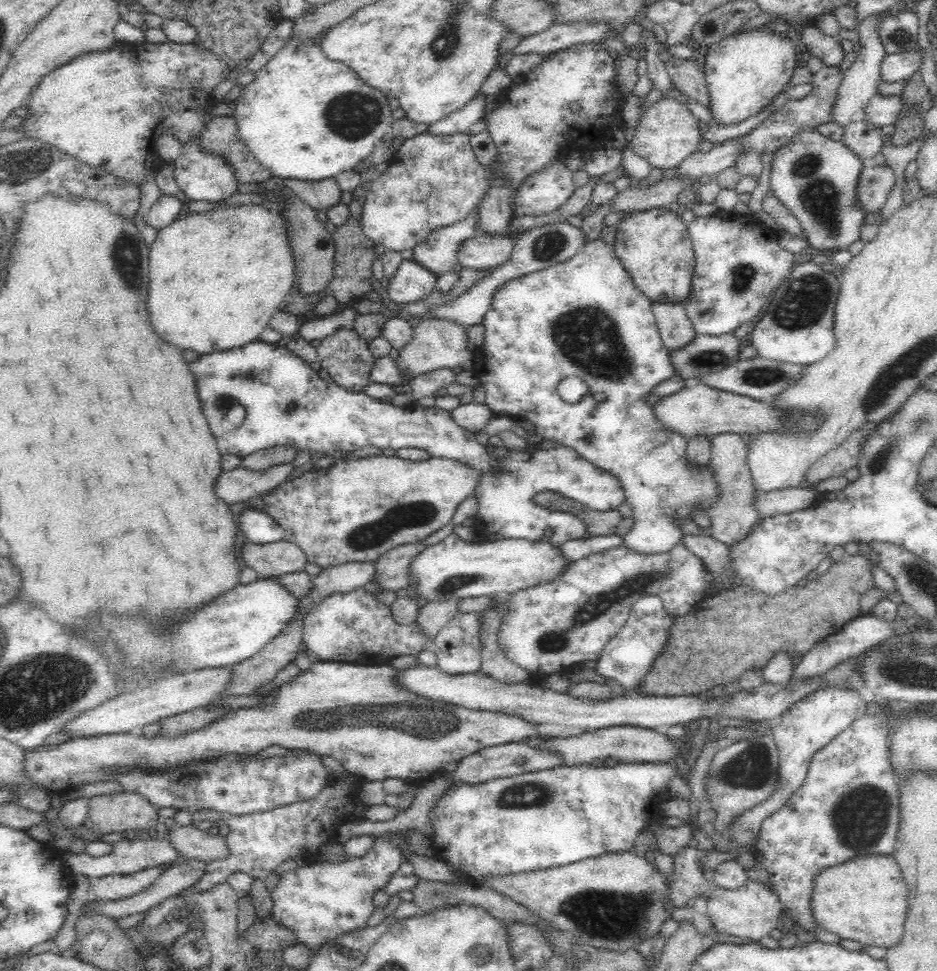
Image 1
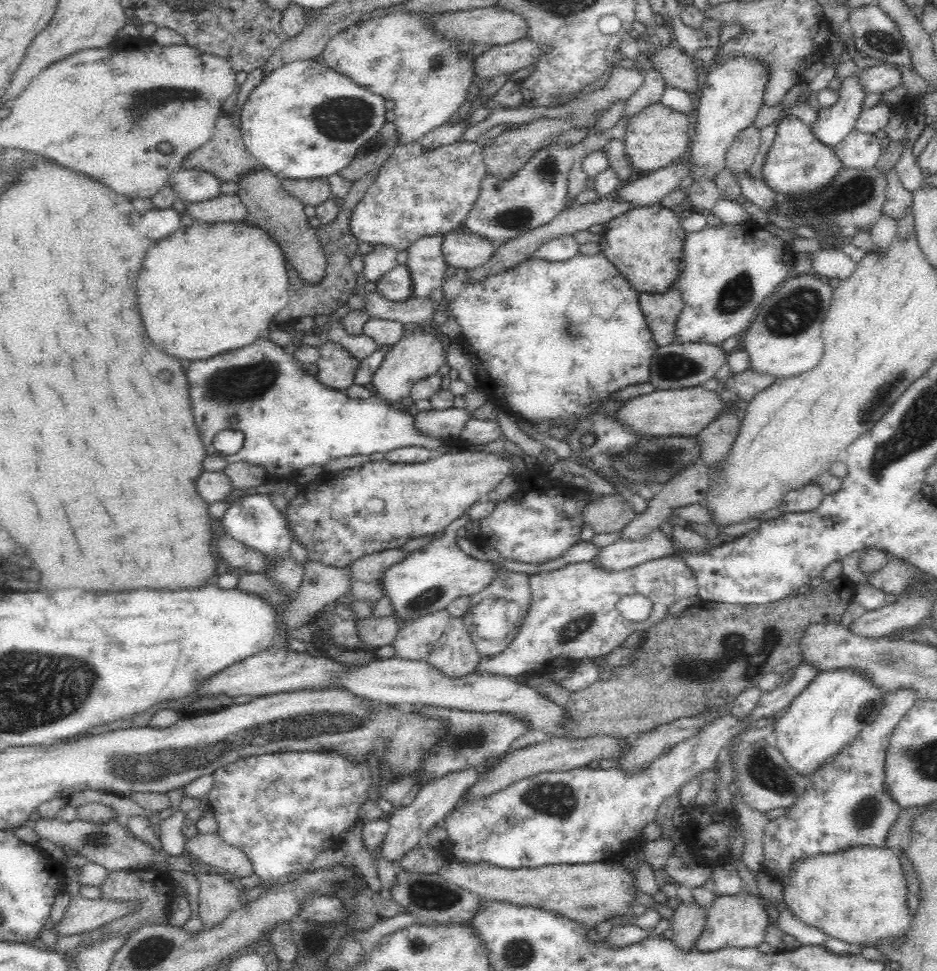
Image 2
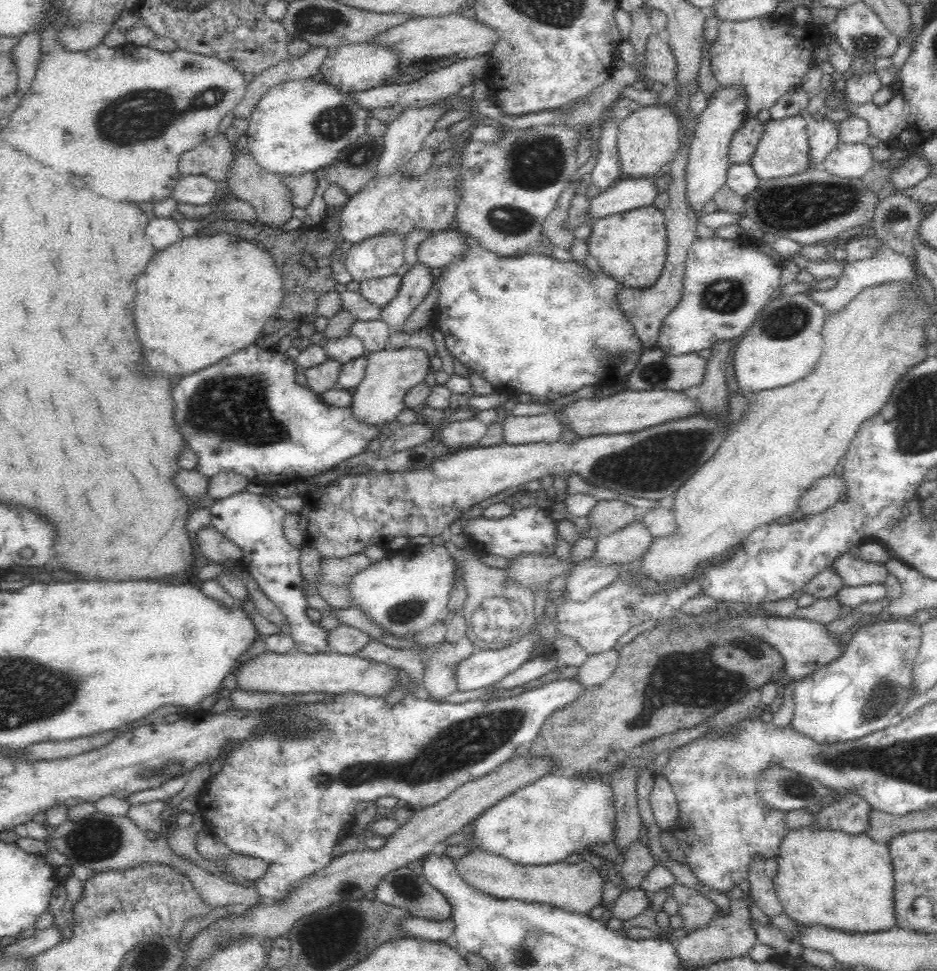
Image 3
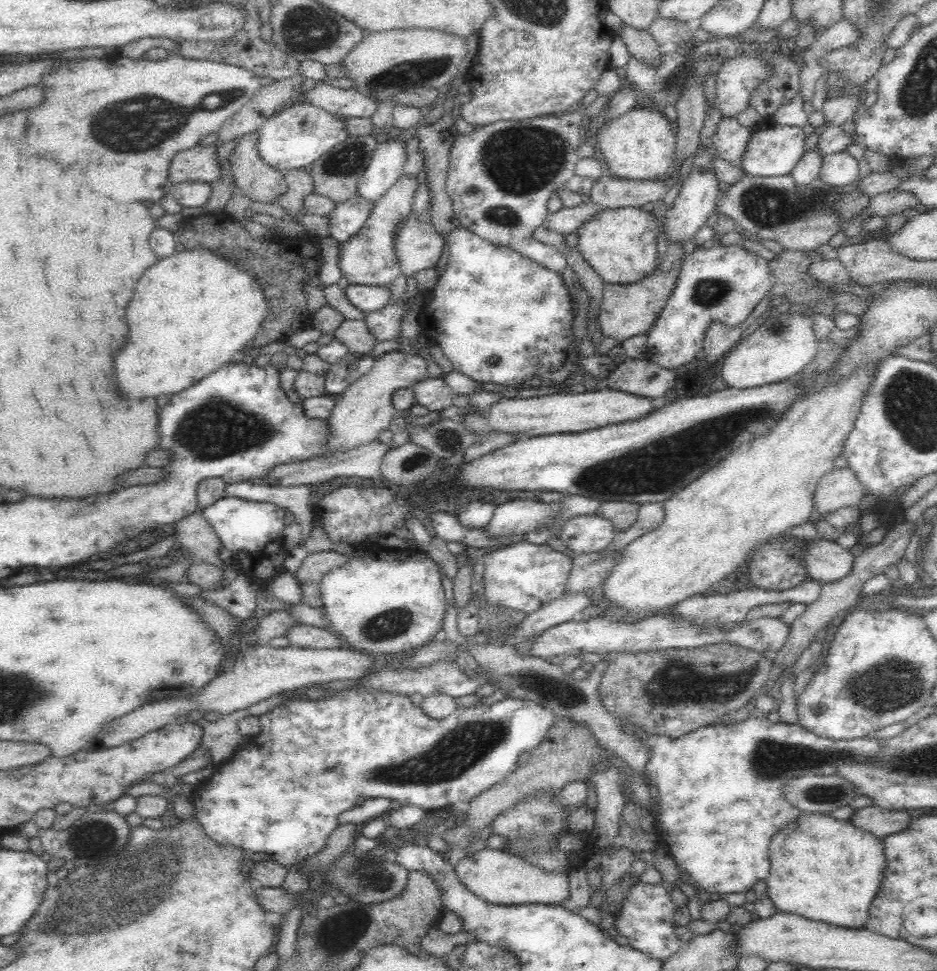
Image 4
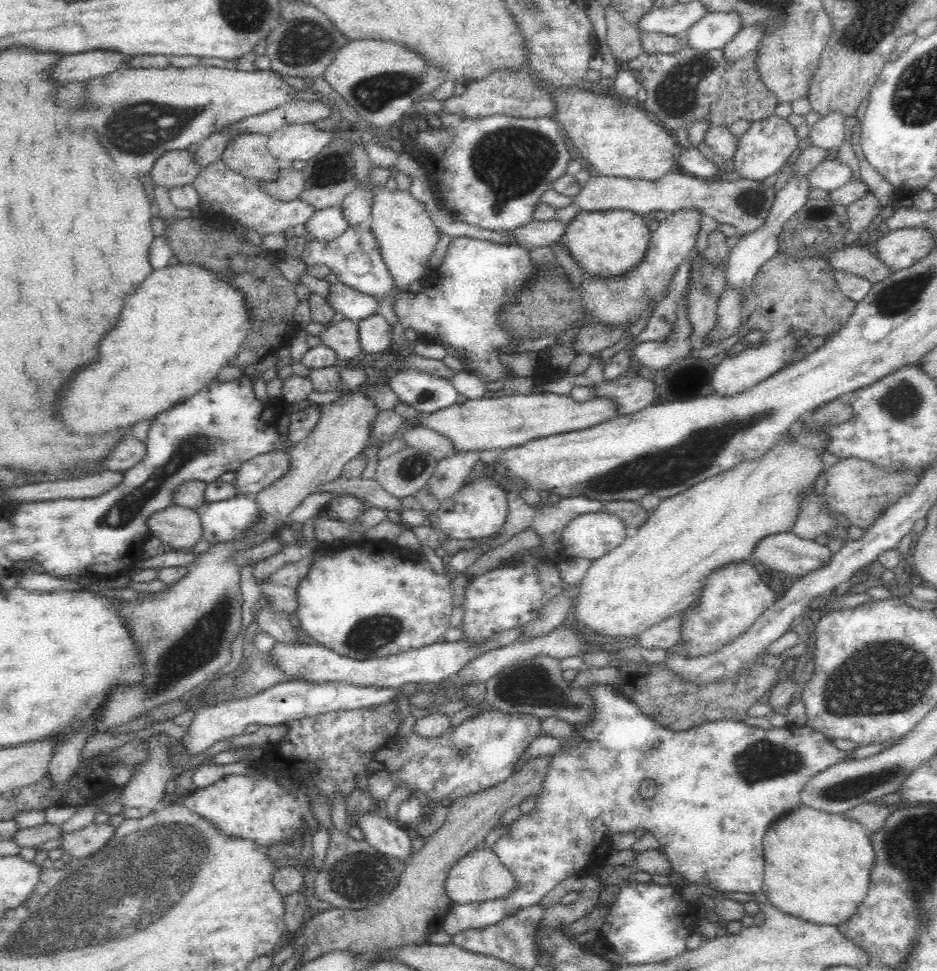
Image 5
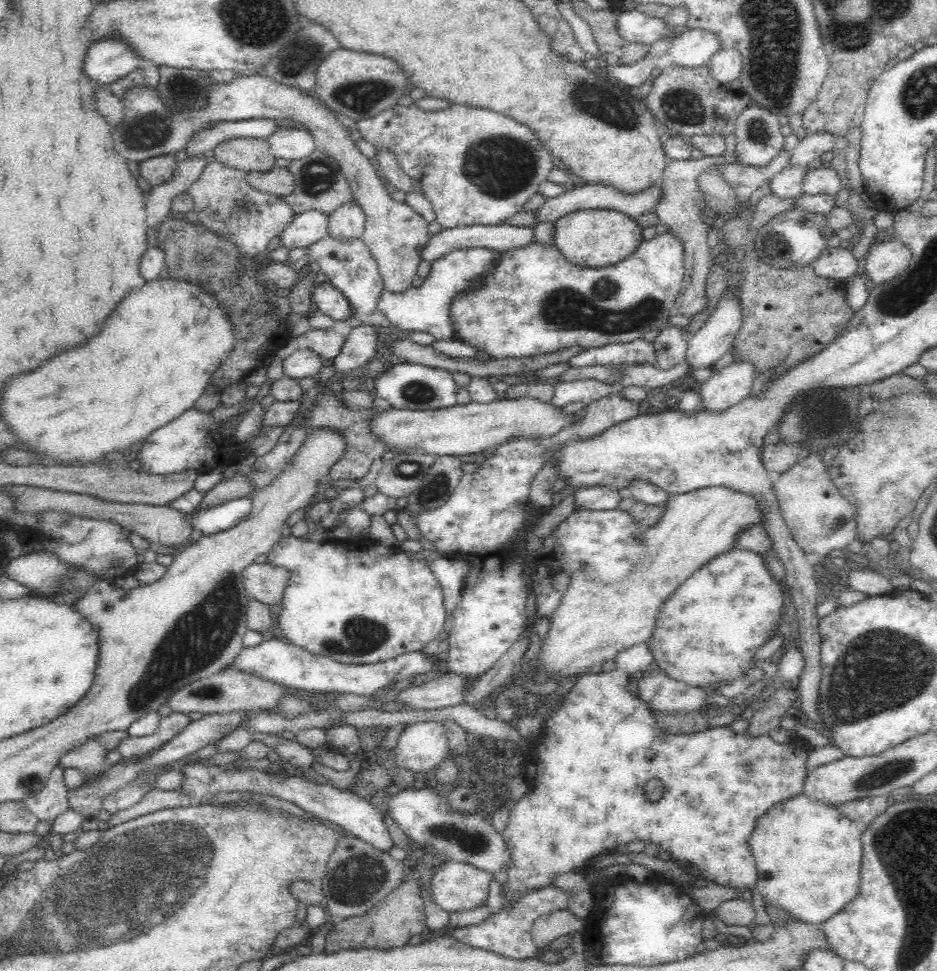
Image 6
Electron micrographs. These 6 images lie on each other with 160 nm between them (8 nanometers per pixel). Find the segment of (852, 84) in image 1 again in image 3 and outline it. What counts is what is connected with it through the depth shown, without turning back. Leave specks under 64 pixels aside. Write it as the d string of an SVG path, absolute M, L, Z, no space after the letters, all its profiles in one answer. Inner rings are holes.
M803 113L806 119L811 168L821 167L823 160L839 145L837 124L826 117L817 121L809 113Z

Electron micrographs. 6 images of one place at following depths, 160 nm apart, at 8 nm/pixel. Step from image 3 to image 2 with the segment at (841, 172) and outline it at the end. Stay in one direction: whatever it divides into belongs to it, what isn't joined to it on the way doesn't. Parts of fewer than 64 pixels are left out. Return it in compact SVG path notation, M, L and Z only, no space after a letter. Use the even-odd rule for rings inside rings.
M853 129L835 144L832 149L834 154L846 168L858 168L866 170L872 168L878 162L883 148L880 146L881 139L874 133L858 132Z

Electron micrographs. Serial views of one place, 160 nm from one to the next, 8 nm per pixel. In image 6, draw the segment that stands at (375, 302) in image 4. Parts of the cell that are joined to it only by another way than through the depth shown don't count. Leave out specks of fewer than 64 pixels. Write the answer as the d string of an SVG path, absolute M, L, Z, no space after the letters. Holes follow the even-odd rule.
M330 282L315 287L312 303L318 307L317 312L330 316L334 321L346 321L354 314L350 302Z

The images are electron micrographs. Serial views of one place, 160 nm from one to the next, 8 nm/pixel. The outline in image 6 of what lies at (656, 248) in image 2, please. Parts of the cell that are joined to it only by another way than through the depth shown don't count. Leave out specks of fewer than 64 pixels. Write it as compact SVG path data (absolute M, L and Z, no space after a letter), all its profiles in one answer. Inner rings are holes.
M586 209L565 214L554 221L553 246L571 264L586 268L608 268L632 254L640 243L642 227L633 217L614 209Z

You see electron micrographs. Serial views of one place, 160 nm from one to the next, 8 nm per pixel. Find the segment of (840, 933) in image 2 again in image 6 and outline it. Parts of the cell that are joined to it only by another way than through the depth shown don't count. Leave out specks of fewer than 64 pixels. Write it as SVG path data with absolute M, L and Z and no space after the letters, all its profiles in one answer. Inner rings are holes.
M804 792L794 798L774 804L756 820L756 828L747 840L754 855L758 886L764 902L781 908L804 923L826 922L858 896L862 858L863 826L843 816L835 807L809 798Z

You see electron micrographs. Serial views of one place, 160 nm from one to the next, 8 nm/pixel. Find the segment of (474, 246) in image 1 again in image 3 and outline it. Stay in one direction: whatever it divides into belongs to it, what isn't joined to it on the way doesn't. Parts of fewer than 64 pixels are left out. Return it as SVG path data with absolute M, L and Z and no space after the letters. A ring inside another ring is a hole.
M455 228L432 232L419 244L416 250L417 262L438 272L454 258L461 258L468 247L464 234Z

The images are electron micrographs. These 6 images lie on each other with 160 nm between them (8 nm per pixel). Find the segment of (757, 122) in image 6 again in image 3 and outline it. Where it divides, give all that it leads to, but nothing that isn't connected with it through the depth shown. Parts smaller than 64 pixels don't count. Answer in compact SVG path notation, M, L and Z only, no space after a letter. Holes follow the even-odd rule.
M798 114L783 119L769 119L749 163L759 179L781 179L811 168L806 119Z

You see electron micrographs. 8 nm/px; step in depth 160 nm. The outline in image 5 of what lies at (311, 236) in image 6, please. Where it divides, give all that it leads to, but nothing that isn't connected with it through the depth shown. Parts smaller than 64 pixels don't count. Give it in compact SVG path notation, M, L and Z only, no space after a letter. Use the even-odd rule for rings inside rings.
M338 206L317 210L302 226L298 226L298 234L307 230L318 241L334 240L346 229L350 228Z

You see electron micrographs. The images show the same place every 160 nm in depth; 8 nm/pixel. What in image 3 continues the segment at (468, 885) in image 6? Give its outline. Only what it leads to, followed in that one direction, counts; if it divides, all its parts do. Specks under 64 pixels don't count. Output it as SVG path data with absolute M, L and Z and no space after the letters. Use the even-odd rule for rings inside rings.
M472 849L472 852L458 858L455 865L458 874L467 884L485 894L500 899L551 904L576 914L588 914L592 908L601 904L604 894L604 880L600 877L600 871L589 861L577 864L560 862L522 865L482 849Z

